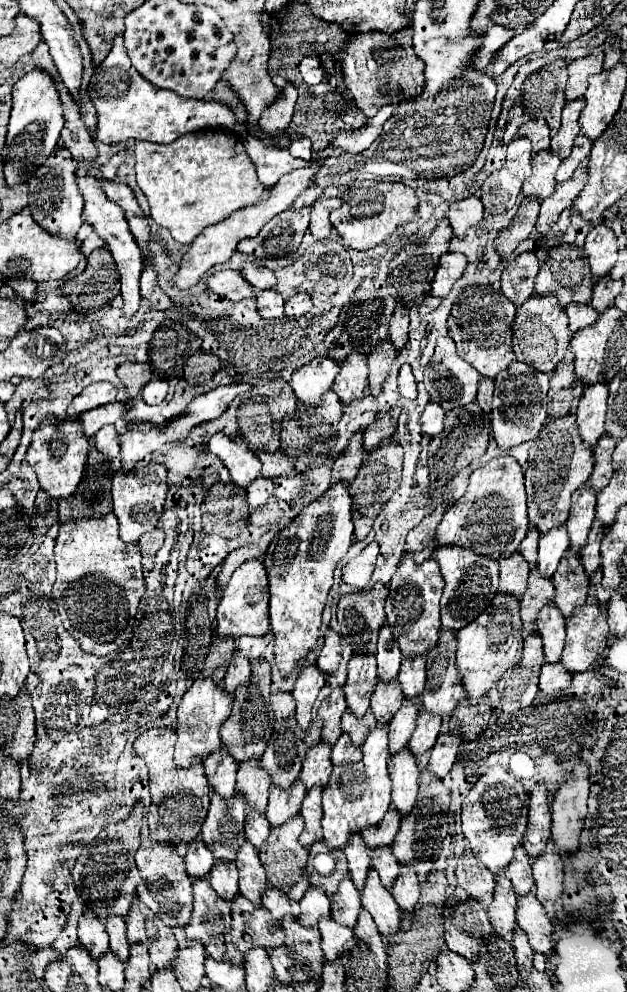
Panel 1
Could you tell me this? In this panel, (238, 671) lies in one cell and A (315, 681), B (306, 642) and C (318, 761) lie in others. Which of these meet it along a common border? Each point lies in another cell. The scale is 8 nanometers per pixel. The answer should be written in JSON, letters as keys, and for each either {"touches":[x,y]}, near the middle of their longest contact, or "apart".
{"A":"apart","B":"apart","C":"apart"}

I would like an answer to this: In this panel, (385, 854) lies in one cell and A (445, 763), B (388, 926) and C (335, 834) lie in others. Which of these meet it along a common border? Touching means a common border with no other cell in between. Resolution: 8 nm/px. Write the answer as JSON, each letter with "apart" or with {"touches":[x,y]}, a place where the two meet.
{"A":"apart","B":{"touches":[379,877]},"C":"apart"}

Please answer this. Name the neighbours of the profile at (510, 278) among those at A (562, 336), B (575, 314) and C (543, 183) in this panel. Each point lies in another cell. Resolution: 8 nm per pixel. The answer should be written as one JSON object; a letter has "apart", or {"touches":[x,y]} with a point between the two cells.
{"A":{"touches":[526,300]},"B":"apart","C":"apart"}

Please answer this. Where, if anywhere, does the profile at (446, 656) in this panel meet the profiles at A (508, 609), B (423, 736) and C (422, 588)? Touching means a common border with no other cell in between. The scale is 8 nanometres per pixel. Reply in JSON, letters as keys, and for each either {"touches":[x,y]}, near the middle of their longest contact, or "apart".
{"A":{"touches":[456,665]},"B":{"touches":[432,713]},"C":{"touches":[435,643]}}

